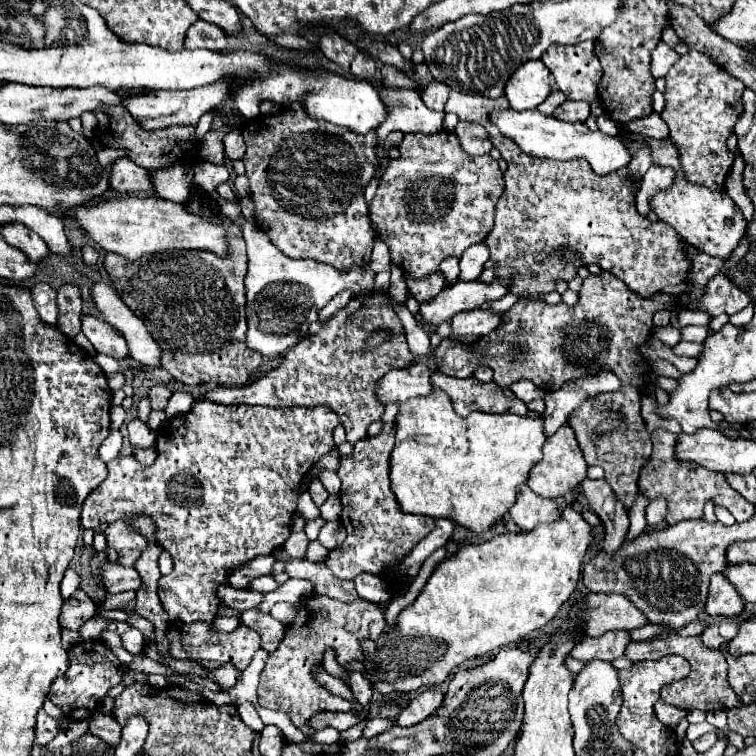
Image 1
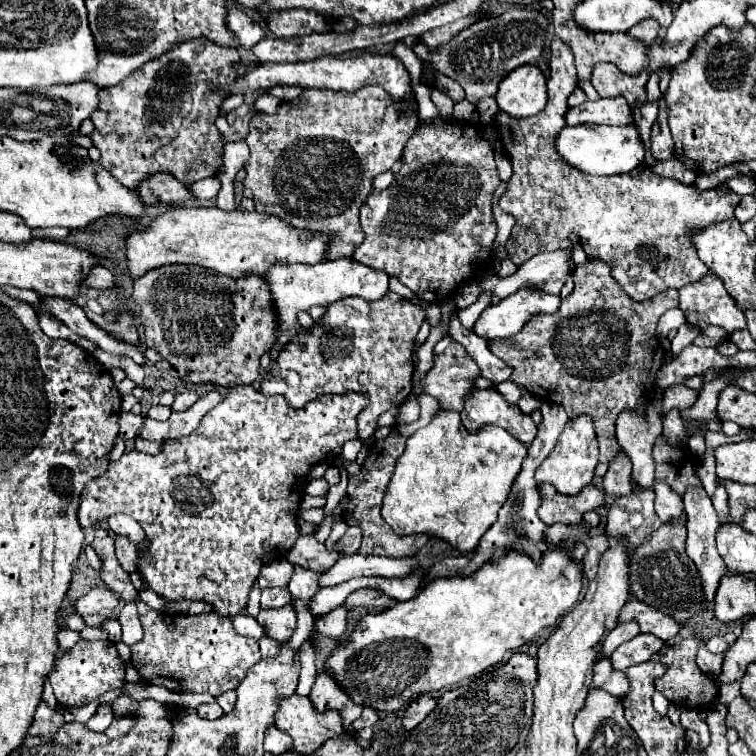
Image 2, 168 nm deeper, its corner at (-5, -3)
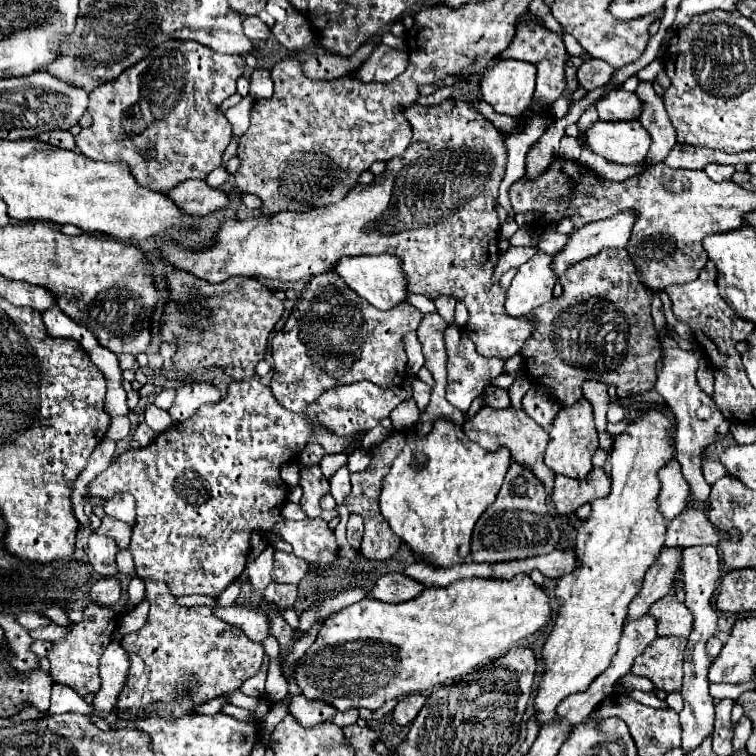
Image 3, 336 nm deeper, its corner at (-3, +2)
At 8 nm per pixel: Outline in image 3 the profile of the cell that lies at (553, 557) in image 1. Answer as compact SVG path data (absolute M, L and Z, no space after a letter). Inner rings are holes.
M517 574L509 582L503 582L503 580L481 580L481 578L475 578L475 580L457 580L451 586L445 586L445 588L425 588L417 598L401 602L401 604L383 604L383 602L377 602L373 598L365 598L365 600L355 602L351 606L345 606L345 608L333 612L329 618L325 618L325 622L323 622L323 626L319 630L317 640L313 642L313 646L303 654L303 658L295 666L295 682L301 688L301 694L305 698L327 702L329 706L333 706L333 708L337 708L341 712L349 710L349 708L377 710L389 698L401 698L401 696L405 696L409 692L423 692L423 690L429 690L433 686L449 686L449 684L457 682L459 678L463 678L463 676L479 670L481 666L485 666L485 664L501 658L509 648L513 648L515 642L519 642L521 638L527 638L533 632L537 632L549 620L549 612L551 612L551 608L549 608L547 594L527 574Z

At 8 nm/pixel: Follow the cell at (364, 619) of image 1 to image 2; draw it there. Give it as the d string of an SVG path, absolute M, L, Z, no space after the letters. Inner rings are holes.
M297 693L279 699L275 725L293 737L293 749L301 755L313 753L323 741L343 733L339 711L315 711L309 697Z

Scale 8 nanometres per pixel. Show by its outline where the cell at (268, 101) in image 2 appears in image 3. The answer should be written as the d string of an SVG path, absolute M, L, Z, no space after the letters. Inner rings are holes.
M263 68L253 70L249 96L251 96L253 100L271 98L271 96L273 96L273 80L271 80L271 76L269 76L269 70L263 70Z

